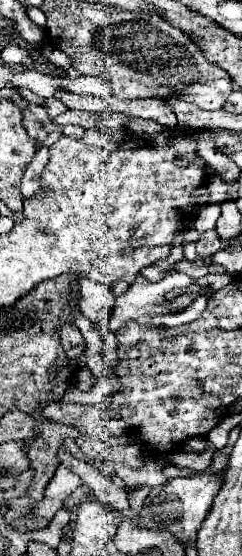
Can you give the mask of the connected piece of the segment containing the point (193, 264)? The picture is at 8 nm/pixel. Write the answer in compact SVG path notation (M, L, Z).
M186 259L176 263L174 271L182 271L182 273L190 275L192 279L200 279L200 277L208 275L208 269L206 269L206 265L202 261L186 261Z

